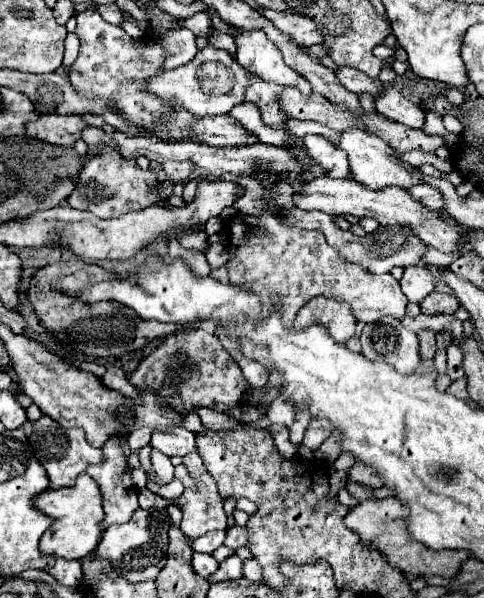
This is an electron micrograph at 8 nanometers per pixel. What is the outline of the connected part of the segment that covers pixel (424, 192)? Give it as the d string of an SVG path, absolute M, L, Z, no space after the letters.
M417 185L413 189L409 189L409 193L421 201L427 209L433 209L433 211L443 211L443 193L433 187L433 185Z

